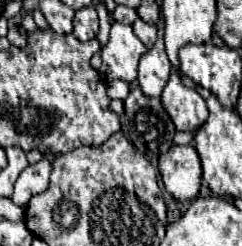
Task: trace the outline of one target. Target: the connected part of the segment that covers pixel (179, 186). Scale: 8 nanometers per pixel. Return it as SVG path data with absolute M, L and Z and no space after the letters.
M178 145L160 155L158 169L166 191L174 199L188 201L198 195L202 181L202 165L192 145Z

